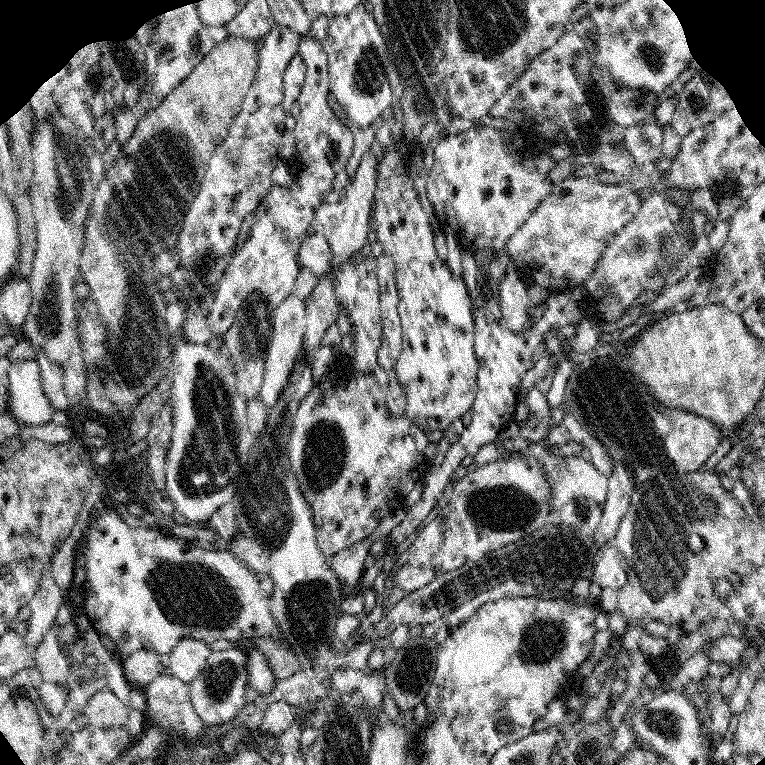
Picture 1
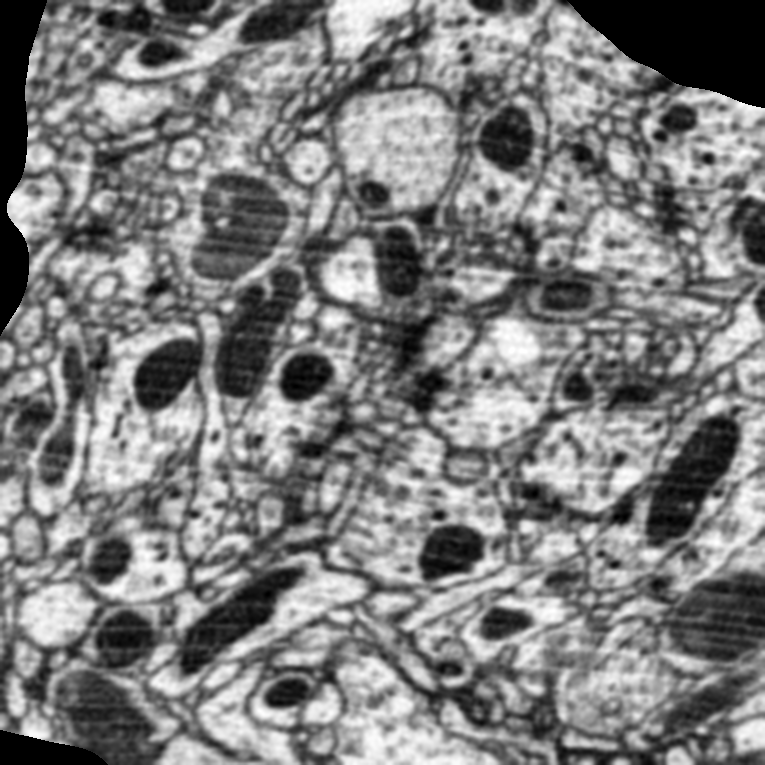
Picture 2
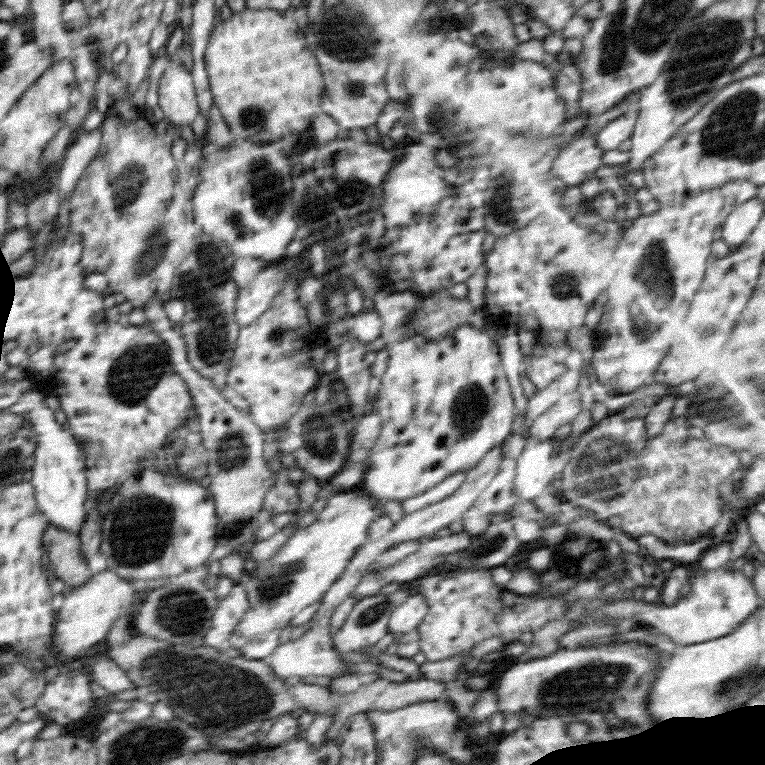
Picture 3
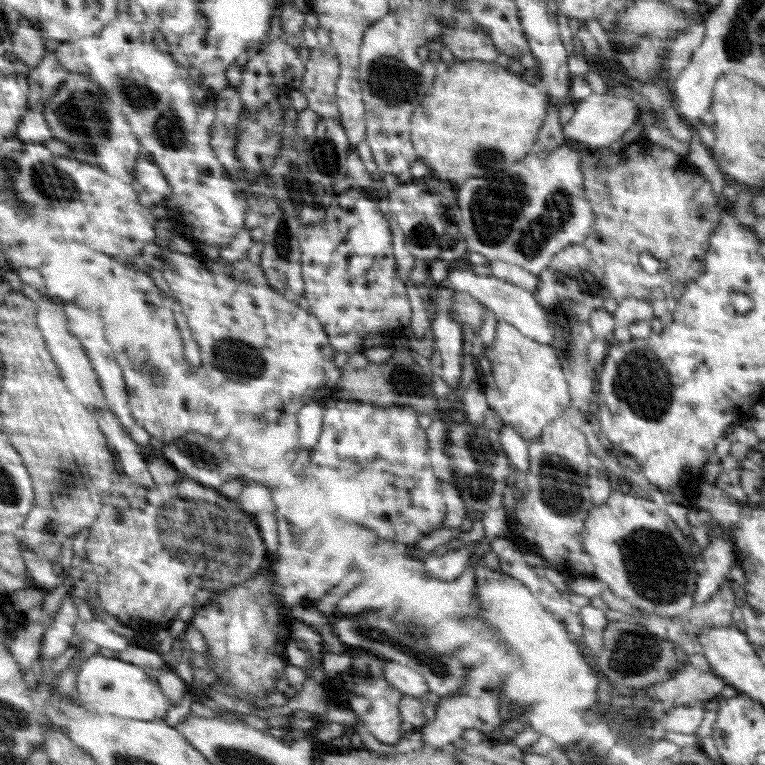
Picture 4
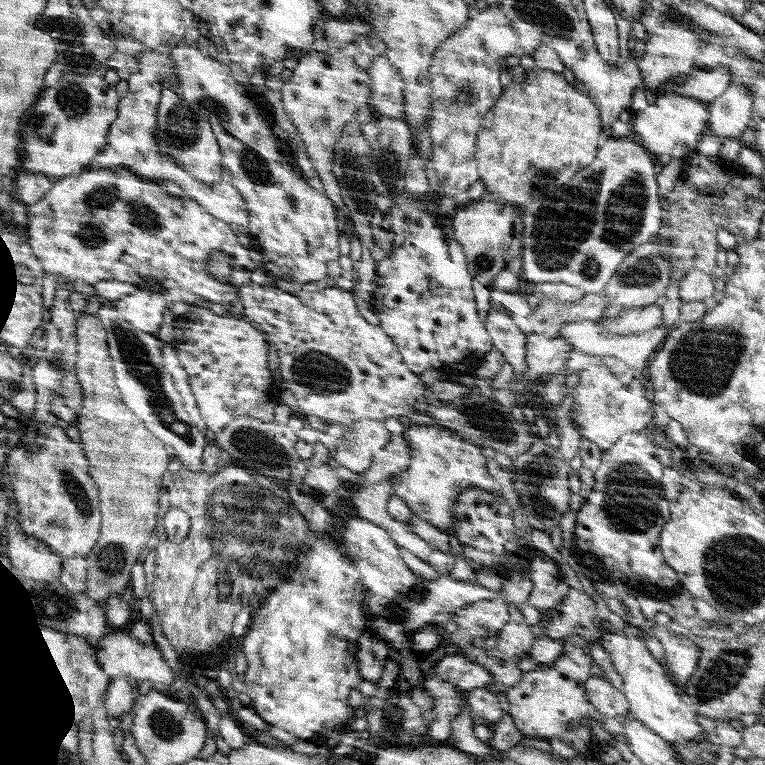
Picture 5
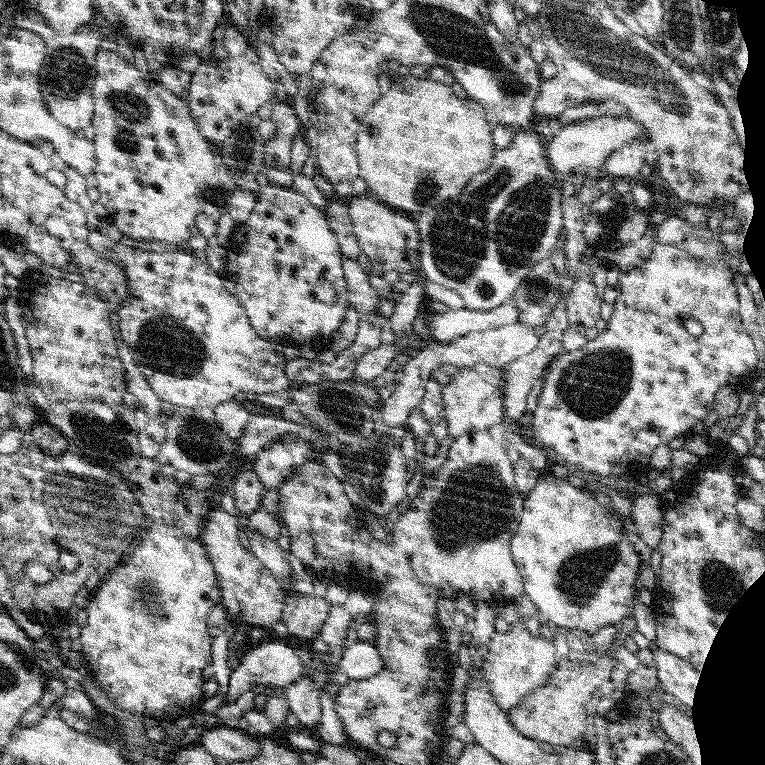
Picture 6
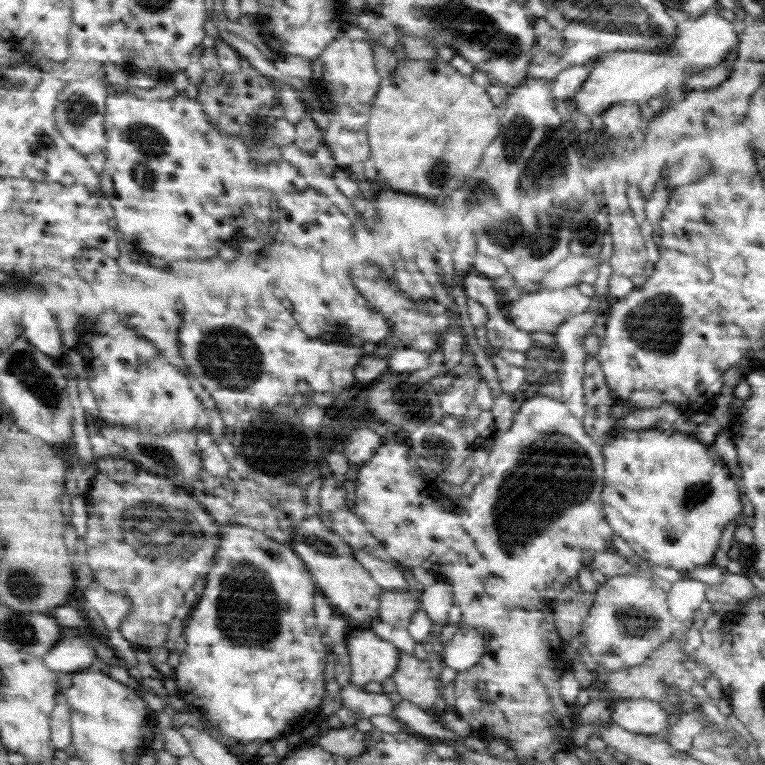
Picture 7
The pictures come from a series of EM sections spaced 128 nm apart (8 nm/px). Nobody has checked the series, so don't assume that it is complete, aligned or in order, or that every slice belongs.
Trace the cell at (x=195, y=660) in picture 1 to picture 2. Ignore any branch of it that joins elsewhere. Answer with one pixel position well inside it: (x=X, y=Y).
(x=323, y=706)

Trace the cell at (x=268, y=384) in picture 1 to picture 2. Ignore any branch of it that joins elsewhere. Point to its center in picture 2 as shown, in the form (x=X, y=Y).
(x=553, y=547)

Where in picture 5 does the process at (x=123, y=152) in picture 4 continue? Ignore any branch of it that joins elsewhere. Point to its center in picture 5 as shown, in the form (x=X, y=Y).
(x=184, y=132)

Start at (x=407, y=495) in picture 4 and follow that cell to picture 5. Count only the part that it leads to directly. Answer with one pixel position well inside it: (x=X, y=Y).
(x=446, y=462)

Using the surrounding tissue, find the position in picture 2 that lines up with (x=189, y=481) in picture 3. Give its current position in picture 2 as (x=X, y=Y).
(x=168, y=506)

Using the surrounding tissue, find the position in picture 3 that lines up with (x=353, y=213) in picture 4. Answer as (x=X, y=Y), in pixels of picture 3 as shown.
(x=415, y=158)

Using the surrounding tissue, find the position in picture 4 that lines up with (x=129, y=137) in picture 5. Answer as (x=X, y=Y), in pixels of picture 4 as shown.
(x=39, y=110)

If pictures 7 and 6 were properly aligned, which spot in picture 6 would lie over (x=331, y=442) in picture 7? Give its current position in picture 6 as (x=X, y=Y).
(x=259, y=440)

